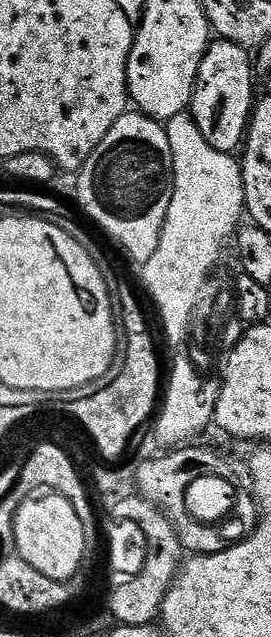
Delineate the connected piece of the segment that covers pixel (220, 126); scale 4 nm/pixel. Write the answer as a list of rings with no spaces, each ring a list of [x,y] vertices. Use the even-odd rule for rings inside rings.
[[[223,38],[210,42],[199,65],[191,114],[199,125],[199,133],[207,137],[213,148],[233,153],[244,144],[255,106],[253,75],[255,76],[255,63],[245,48],[228,43]]]

